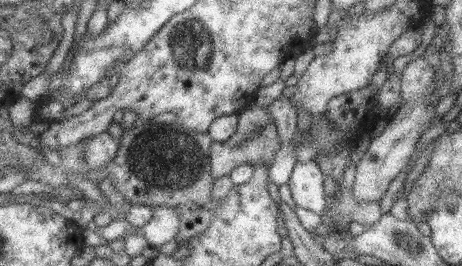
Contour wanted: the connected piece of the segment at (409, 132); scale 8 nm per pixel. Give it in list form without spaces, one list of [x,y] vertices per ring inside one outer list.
[[[418,56],[404,68],[400,76],[403,101],[394,118],[387,124],[386,130],[377,138],[372,139],[372,143],[355,170],[353,197],[360,202],[380,202],[390,182],[408,165],[427,124],[437,121],[434,115],[436,109],[428,105],[427,101],[436,89],[434,86],[435,68],[428,64],[423,56]]]

